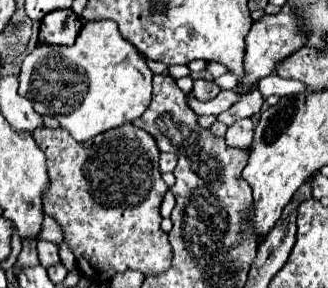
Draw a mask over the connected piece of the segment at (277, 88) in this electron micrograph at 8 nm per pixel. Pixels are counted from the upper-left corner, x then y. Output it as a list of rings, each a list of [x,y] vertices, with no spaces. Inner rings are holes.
[[[270,75],[270,77],[266,77],[266,79],[260,81],[258,91],[262,93],[264,99],[268,99],[270,95],[278,95],[280,97],[284,97],[284,95],[296,95],[296,93],[300,93],[304,87],[306,87],[306,85],[300,83],[300,81],[284,79],[278,77],[278,75]]]

